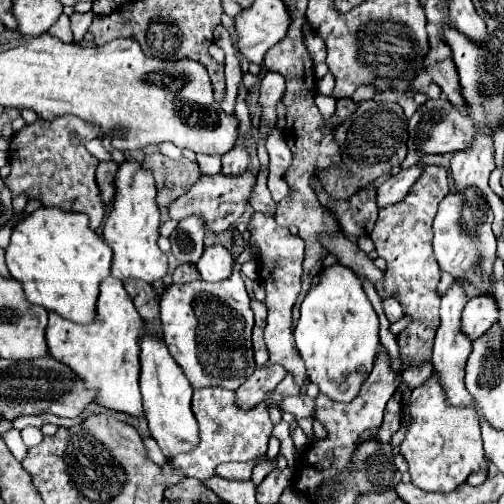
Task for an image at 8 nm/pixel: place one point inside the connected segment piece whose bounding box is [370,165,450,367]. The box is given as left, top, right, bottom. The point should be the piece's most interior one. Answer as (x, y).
(403, 234)

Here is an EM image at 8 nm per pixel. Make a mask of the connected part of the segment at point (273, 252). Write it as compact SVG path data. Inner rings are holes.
M254 213L250 221L250 241L260 247L262 253L262 269L270 271L272 285L270 281L264 281L266 287L266 307L268 307L268 325L264 331L264 341L270 351L270 365L280 363L286 367L286 371L292 371L296 377L296 383L302 385L306 377L306 367L304 361L300 359L296 347L294 347L294 337L292 337L292 307L294 301L300 293L300 277L302 277L302 259L304 259L304 241L298 235L292 235L286 227L276 225L274 217L264 215L264 213Z

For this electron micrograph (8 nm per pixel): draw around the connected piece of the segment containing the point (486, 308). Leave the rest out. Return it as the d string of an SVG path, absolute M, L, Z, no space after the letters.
M486 295L470 299L462 311L462 333L472 341L484 335L498 319L498 305Z

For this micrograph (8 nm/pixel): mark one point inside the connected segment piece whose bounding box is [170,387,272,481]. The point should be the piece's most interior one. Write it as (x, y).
(227, 432)

